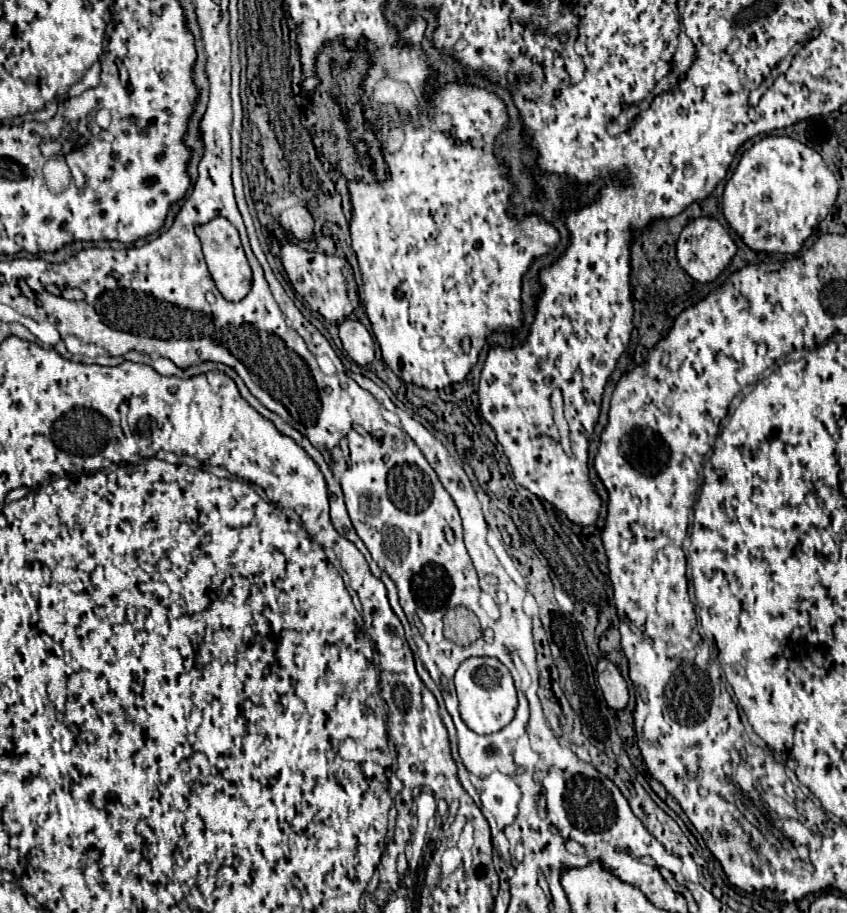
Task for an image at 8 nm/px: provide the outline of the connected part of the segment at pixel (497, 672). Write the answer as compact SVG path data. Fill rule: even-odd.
M470 657L466 659L454 677L458 699L460 699L460 715L464 723L480 733L496 733L502 727L506 727L514 719L514 711L518 707L516 699L516 689L514 689L514 679L510 671L494 657Z

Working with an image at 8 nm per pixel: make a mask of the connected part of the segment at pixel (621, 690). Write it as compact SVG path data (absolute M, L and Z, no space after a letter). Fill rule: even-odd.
M602 659L598 663L598 685L604 693L606 703L612 709L624 709L628 705L628 699L630 699L628 683L624 681L624 677L616 669L616 665L610 663L608 659Z

